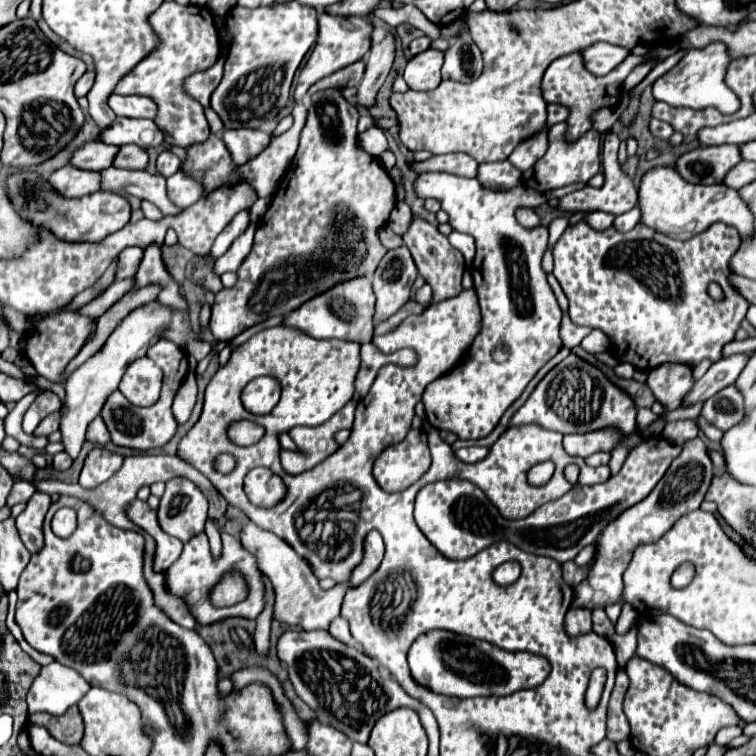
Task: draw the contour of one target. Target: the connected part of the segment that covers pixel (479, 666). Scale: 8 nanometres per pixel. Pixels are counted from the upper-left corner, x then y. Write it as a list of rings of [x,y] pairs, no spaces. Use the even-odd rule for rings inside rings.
[[[435,630],[419,636],[409,648],[409,668],[413,678],[445,696],[473,698],[473,696],[505,696],[517,690],[539,686],[551,672],[547,658],[527,652],[507,652],[489,642],[469,636],[459,636],[447,630]]]

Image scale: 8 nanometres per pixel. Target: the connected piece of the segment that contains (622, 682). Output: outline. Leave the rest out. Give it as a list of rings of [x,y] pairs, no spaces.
[[[621,668],[617,672],[617,682],[615,682],[615,688],[611,692],[611,700],[609,700],[609,720],[607,720],[607,738],[613,740],[613,742],[621,742],[621,740],[627,740],[629,738],[629,722],[623,714],[623,696],[627,692],[627,686],[629,686],[629,680],[627,680],[627,674],[625,670]]]

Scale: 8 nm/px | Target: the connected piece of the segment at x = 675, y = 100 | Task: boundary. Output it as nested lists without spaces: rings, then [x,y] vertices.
[[[713,42],[705,46],[703,50],[687,50],[685,56],[677,66],[673,66],[669,72],[665,72],[661,78],[653,84],[653,98],[659,102],[667,102],[669,106],[687,106],[687,108],[707,108],[715,106],[723,114],[731,114],[739,110],[739,100],[733,96],[733,92],[725,86],[725,70],[731,58],[727,56],[727,48],[721,42]]]

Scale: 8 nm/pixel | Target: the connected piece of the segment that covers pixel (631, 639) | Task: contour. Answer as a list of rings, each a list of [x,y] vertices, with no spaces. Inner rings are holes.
[[[631,628],[625,636],[613,636],[613,648],[617,656],[617,664],[625,666],[631,656],[635,656],[637,650],[637,638],[635,638],[635,628]]]

